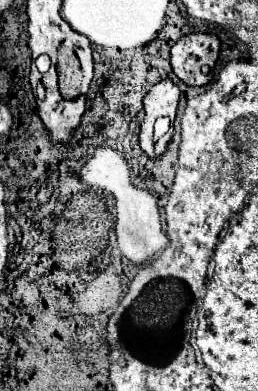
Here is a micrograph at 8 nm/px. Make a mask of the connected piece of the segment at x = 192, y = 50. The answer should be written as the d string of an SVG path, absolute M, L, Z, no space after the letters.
M196 32L180 38L172 48L172 70L188 86L202 86L210 82L210 70L216 64L220 40L216 34Z

